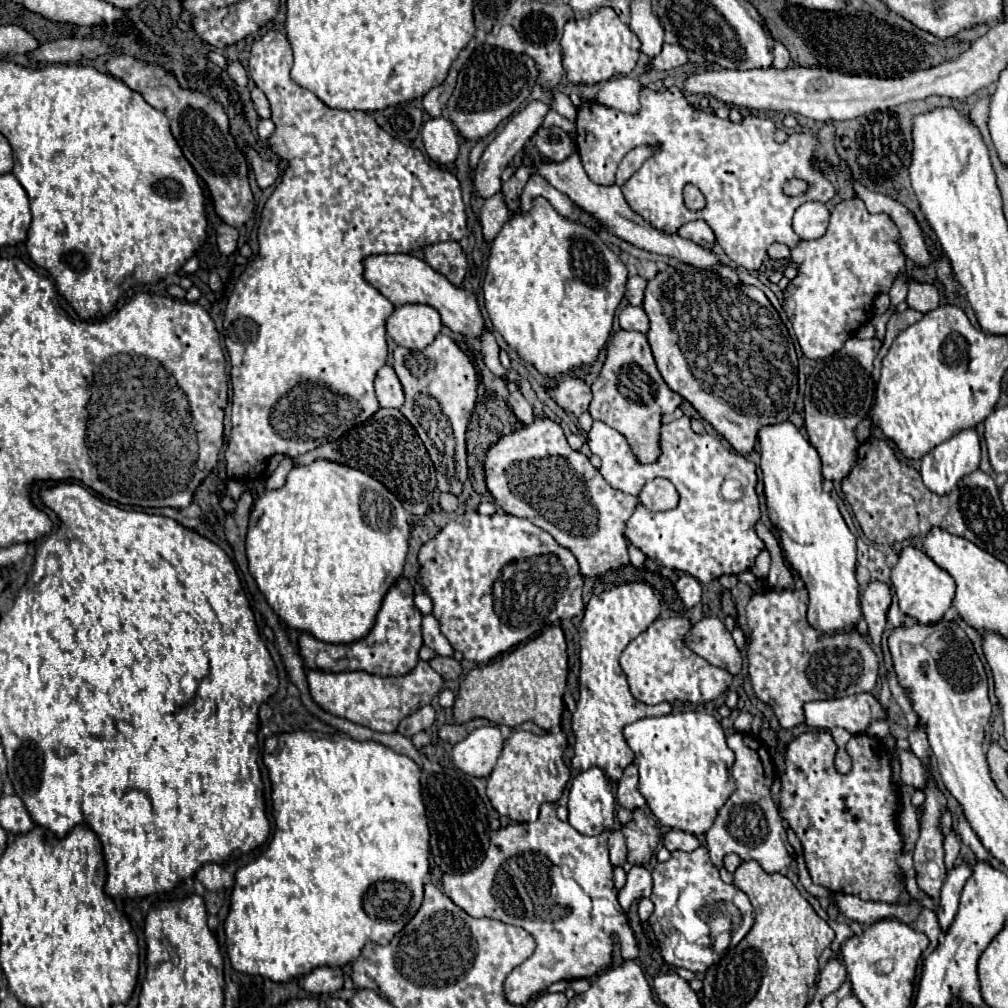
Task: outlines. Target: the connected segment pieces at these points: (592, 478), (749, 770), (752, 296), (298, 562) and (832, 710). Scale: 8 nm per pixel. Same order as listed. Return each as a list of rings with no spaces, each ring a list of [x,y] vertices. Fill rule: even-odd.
[[[535,418],[533,424],[523,426],[519,432],[501,436],[501,440],[489,448],[485,458],[485,482],[497,504],[511,516],[527,518],[535,526],[547,530],[561,546],[569,548],[583,576],[599,576],[607,570],[629,564],[625,524],[631,518],[639,498],[611,488],[597,468],[591,466],[589,458],[567,444],[563,428],[549,418]]]
[[[735,732],[733,736],[727,738],[727,746],[735,752],[735,764],[731,768],[731,774],[737,782],[737,788],[727,798],[725,806],[717,812],[713,826],[705,834],[711,862],[715,866],[721,866],[723,856],[735,852],[743,860],[751,860],[751,858],[757,860],[763,866],[763,870],[769,874],[783,872],[793,860],[793,848],[787,842],[783,820],[771,798],[771,784],[775,782],[773,762],[763,742],[751,734]]]
[[[675,262],[675,264],[669,264],[667,270],[659,272],[653,280],[649,280],[643,308],[645,308],[645,312],[647,312],[649,320],[651,320],[651,328],[647,332],[647,340],[651,344],[651,350],[653,350],[653,356],[655,356],[655,362],[657,362],[657,368],[659,368],[663,380],[667,382],[667,386],[671,390],[675,390],[687,402],[691,402],[691,406],[701,414],[701,418],[707,420],[739,454],[745,456],[745,454],[753,452],[753,448],[757,444],[757,432],[763,426],[779,424],[779,422],[789,420],[791,412],[795,410],[795,402],[797,402],[797,354],[795,354],[793,340],[791,340],[783,320],[779,318],[777,310],[773,308],[773,304],[767,300],[767,296],[759,288],[745,286],[745,284],[733,284],[731,280],[721,278],[713,270],[703,270],[703,268],[695,268],[695,266],[683,264],[683,262]]]
[[[317,460],[315,464],[309,464],[309,466],[293,466],[293,470],[289,472],[287,482],[281,490],[267,490],[261,498],[255,500],[255,504],[251,508],[249,530],[247,530],[249,570],[251,570],[253,578],[257,580],[257,586],[261,590],[261,594],[265,596],[265,600],[269,602],[269,606],[289,628],[309,632],[311,636],[315,636],[321,642],[351,644],[369,634],[387,590],[401,576],[405,560],[407,560],[407,552],[409,552],[409,532],[411,532],[411,526],[407,522],[405,508],[399,504],[399,500],[395,496],[391,496],[391,492],[387,492],[387,488],[383,484],[379,484],[375,478],[371,478],[365,472],[359,472],[355,468],[347,468],[343,464],[335,464],[335,462],[327,462],[327,460]]]
[[[869,692],[805,704],[805,722],[813,728],[841,726],[851,734],[863,734],[875,720],[887,720],[887,710]]]

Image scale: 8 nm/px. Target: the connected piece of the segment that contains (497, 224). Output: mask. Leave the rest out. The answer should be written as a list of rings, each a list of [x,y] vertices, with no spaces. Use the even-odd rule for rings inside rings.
[[[495,194],[495,196],[487,198],[483,208],[481,208],[483,238],[491,244],[507,220],[509,220],[509,212],[507,212],[507,206],[503,202],[503,196]]]

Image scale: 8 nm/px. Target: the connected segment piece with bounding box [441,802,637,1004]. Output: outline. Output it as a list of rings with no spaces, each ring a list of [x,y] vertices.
[[[543,804],[541,810],[539,810],[539,818],[535,822],[529,822],[529,824],[509,824],[505,828],[499,828],[497,832],[491,834],[491,846],[487,850],[487,856],[483,860],[483,864],[473,870],[473,872],[465,872],[465,874],[443,874],[443,892],[459,906],[463,908],[469,916],[473,918],[495,918],[495,920],[501,920],[505,924],[513,924],[513,926],[521,926],[525,928],[537,942],[537,948],[535,952],[523,962],[519,964],[505,980],[505,996],[509,1002],[513,1004],[527,1004],[529,998],[537,992],[543,992],[547,990],[549,984],[553,982],[559,982],[559,980],[577,980],[577,978],[593,978],[597,974],[601,974],[603,970],[611,968],[613,966],[613,948],[619,946],[619,956],[621,960],[635,960],[637,958],[637,944],[635,944],[635,936],[633,936],[633,930],[627,922],[627,916],[623,914],[621,906],[619,906],[619,900],[617,900],[617,890],[613,886],[613,864],[609,860],[609,852],[607,852],[607,838],[609,838],[611,830],[605,830],[597,836],[585,836],[581,832],[577,832],[569,822],[561,822],[555,814],[555,804]]]

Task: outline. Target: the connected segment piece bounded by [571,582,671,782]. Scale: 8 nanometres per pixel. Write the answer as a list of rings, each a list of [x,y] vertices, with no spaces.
[[[645,582],[623,584],[613,590],[601,592],[599,596],[591,596],[585,606],[585,616],[579,626],[579,658],[581,658],[581,674],[579,674],[579,700],[577,710],[573,714],[573,734],[575,734],[575,754],[573,768],[587,770],[597,766],[605,772],[609,780],[619,780],[623,770],[633,762],[633,750],[627,746],[623,738],[623,728],[629,722],[647,716],[665,716],[671,712],[671,704],[655,704],[647,706],[635,700],[629,692],[627,678],[619,666],[619,656],[625,646],[639,636],[647,626],[659,616],[661,602],[657,592]]]

